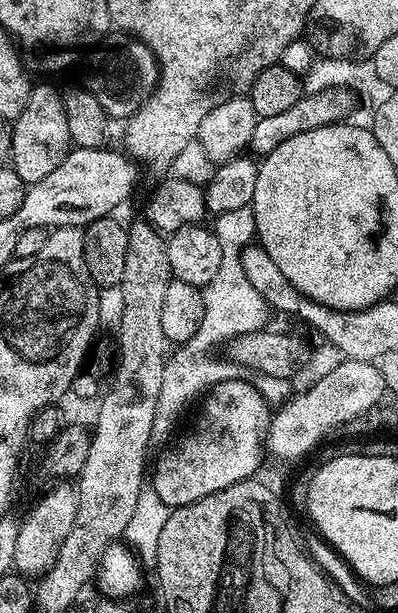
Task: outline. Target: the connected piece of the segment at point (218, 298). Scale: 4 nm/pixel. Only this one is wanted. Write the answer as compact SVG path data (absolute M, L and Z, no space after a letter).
M249 207L241 211L225 211L218 214L214 221L213 230L220 240L221 247L220 270L203 289L205 319L201 319L197 335L193 335L193 339L178 346L165 363L165 372L161 374L161 399L157 399L157 415L153 415L151 432L156 442L170 439L171 432L179 421L179 412L186 407L187 401L206 394L222 381L234 381L240 376L240 366L234 360L222 361L221 358L215 357L215 348L225 344L226 341L234 342L247 334L258 333L268 328L268 305L257 293L256 288L249 283L245 268L242 267L243 249L256 240L253 211Z

